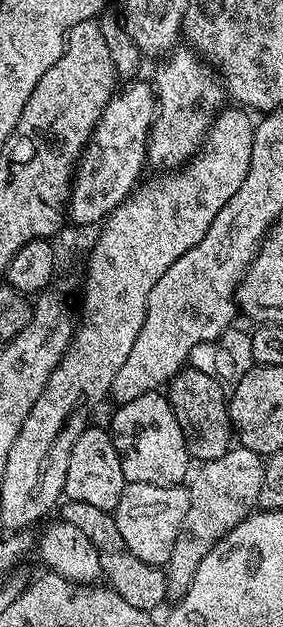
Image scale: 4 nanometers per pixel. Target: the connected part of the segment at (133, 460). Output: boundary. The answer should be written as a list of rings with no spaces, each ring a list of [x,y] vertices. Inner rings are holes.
[[[156,391],[137,395],[137,399],[129,399],[118,406],[119,410],[111,417],[109,432],[121,459],[121,471],[128,483],[153,483],[157,487],[183,485],[188,480],[187,444],[181,431],[181,423],[177,423],[177,415],[173,415],[173,407],[162,392]]]

